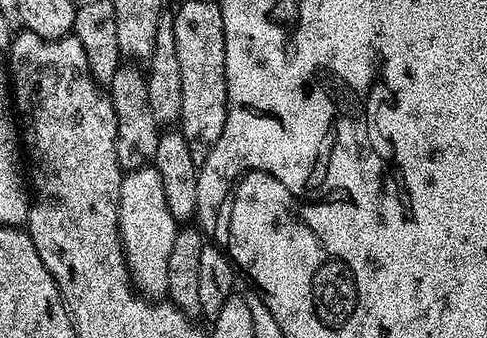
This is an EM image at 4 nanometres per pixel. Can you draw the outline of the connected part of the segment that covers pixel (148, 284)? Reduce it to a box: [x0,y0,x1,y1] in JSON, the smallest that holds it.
[117,164,179,296]

